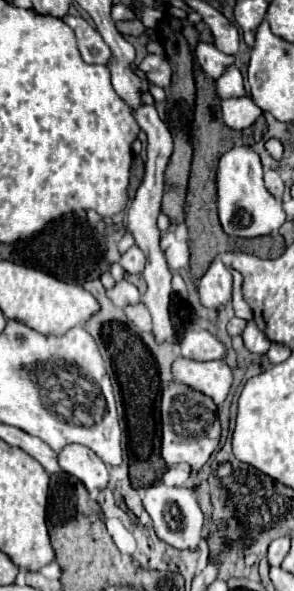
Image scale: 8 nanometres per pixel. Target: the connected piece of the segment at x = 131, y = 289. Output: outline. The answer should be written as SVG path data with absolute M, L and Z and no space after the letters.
M127 280L117 282L115 288L107 290L107 296L109 296L109 300L111 300L117 308L125 308L125 306L129 306L129 304L139 304L139 302L141 302L139 290L137 290L131 282L127 282Z

